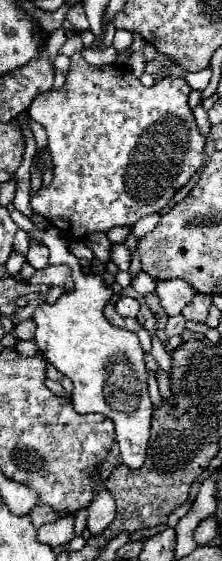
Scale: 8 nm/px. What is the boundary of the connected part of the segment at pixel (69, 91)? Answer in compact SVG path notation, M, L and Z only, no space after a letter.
M81 52L71 56L71 66L69 66L69 74L65 84L59 90L49 90L43 92L41 96L33 98L31 104L31 120L39 122L45 130L47 130L47 138L49 138L49 148L51 148L51 156L53 156L53 182L49 188L41 188L33 198L31 198L31 208L33 212L43 214L51 224L55 224L61 232L65 232L65 236L73 238L73 240L81 240L81 236L89 234L89 232L107 232L113 226L133 226L141 216L153 214L153 212L161 212L163 208L169 206L173 194L185 186L189 182L189 178L201 168L203 164L203 150L205 150L205 136L199 132L199 126L195 122L195 116L187 104L189 98L189 84L183 78L163 78L157 80L157 84L153 84L151 88L143 86L139 82L139 78L133 76L133 72L125 66L125 64L107 64L107 66L91 66Z

